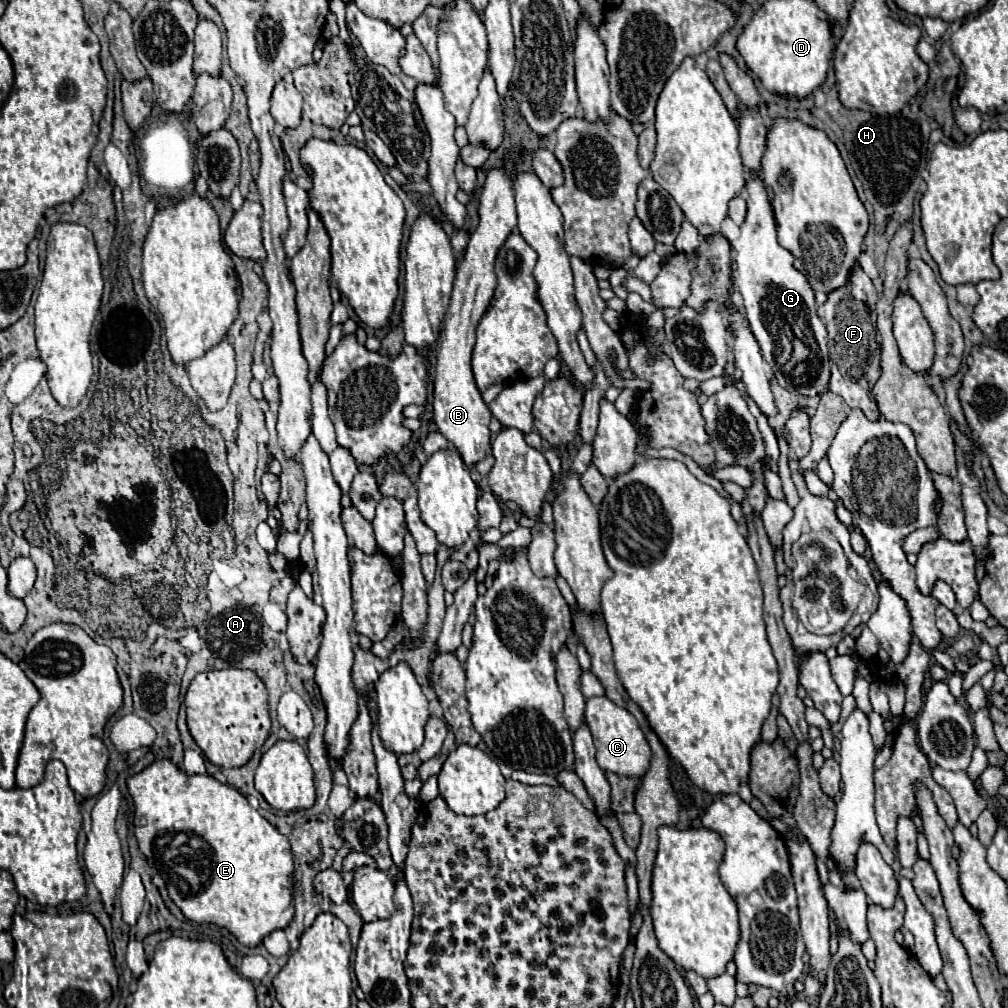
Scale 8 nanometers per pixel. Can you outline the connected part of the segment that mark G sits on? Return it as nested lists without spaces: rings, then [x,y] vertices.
[[[749,174],[747,178],[747,220],[741,226],[739,238],[731,244],[735,248],[735,262],[737,262],[737,280],[735,286],[743,296],[743,308],[747,312],[747,320],[751,324],[751,332],[759,342],[761,354],[771,366],[775,378],[779,384],[795,394],[801,396],[815,396],[821,394],[825,384],[829,382],[831,366],[829,366],[829,352],[827,352],[827,330],[823,320],[817,316],[817,304],[815,304],[815,292],[807,278],[793,266],[795,258],[789,250],[785,250],[777,242],[777,226],[775,216],[771,212],[771,204],[763,186],[763,180],[755,174]]]

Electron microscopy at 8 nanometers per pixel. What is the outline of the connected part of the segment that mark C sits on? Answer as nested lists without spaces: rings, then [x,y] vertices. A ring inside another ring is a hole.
[[[593,696],[587,700],[587,706],[585,706],[585,724],[593,734],[593,742],[597,748],[597,762],[603,770],[625,774],[631,778],[639,778],[643,776],[643,772],[647,772],[649,760],[651,760],[651,748],[635,716],[629,710],[617,706],[607,696]]]

